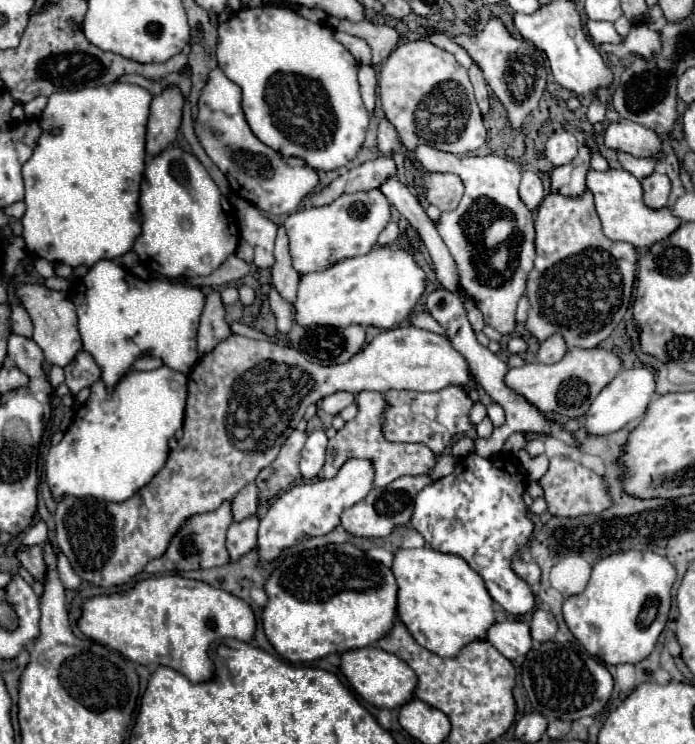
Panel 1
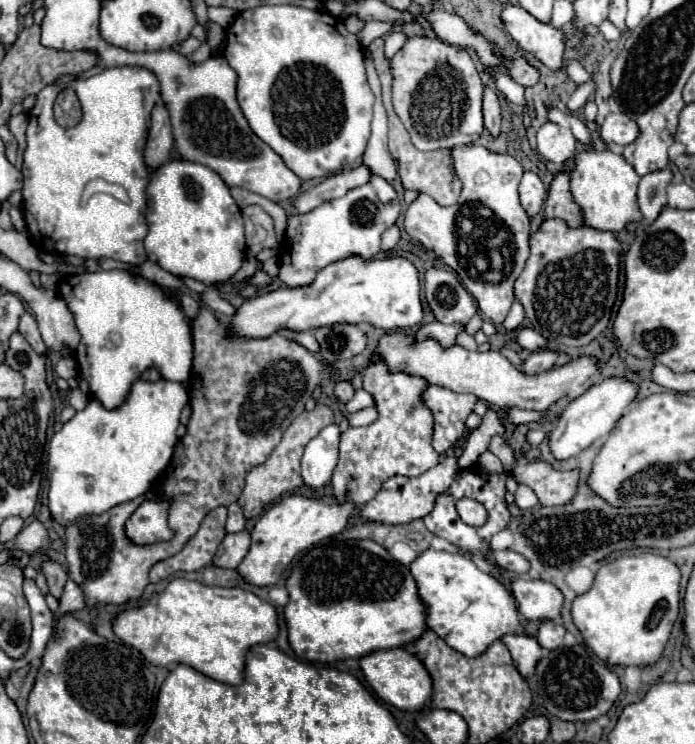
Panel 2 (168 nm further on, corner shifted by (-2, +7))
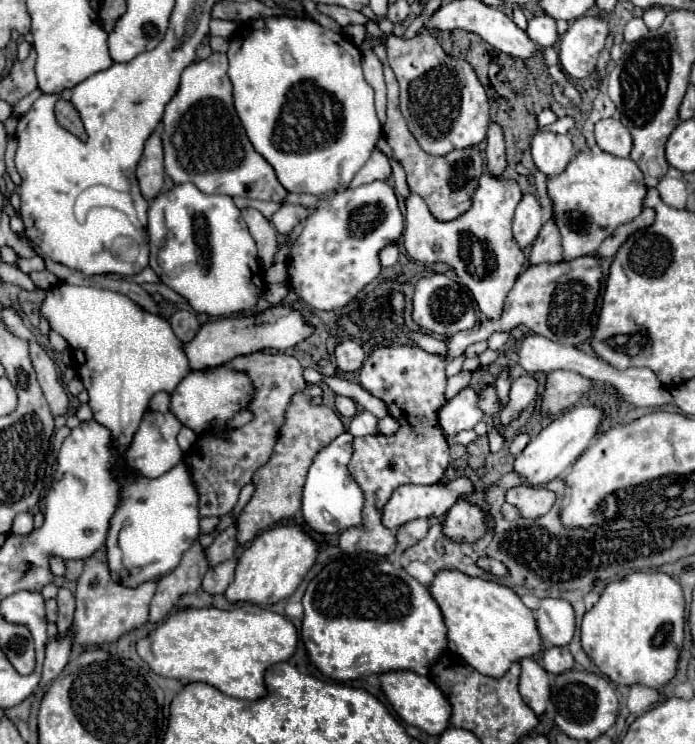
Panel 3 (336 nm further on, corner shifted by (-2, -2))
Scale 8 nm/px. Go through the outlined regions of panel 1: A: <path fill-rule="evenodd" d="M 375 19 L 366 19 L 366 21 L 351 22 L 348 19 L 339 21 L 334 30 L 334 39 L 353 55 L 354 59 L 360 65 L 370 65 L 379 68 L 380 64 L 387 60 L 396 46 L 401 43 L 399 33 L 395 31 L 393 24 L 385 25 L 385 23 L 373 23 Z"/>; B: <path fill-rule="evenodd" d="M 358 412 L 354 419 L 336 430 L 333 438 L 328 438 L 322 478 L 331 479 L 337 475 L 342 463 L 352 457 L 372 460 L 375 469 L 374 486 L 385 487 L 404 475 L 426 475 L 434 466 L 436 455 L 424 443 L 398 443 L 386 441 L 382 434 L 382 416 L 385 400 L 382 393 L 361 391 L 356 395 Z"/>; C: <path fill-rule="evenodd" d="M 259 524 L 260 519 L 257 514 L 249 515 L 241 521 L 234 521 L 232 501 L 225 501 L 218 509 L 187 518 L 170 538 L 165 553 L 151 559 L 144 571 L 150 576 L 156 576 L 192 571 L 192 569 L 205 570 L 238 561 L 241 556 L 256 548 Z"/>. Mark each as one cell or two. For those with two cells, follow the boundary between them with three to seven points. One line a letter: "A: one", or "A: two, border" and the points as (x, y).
A: two, border (335, 29), (362, 38), (369, 47), (371, 62)
B: one
C: two, border (234, 522), (229, 525), (225, 534), (225, 547), (231, 561)

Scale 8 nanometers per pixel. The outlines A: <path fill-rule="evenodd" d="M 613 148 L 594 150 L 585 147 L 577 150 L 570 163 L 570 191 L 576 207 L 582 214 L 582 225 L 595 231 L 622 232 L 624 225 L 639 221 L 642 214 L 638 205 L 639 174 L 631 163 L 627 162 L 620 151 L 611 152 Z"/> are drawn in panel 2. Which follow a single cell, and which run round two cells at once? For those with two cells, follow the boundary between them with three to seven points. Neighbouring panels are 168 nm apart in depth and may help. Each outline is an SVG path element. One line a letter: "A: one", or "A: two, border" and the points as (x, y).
A: one

